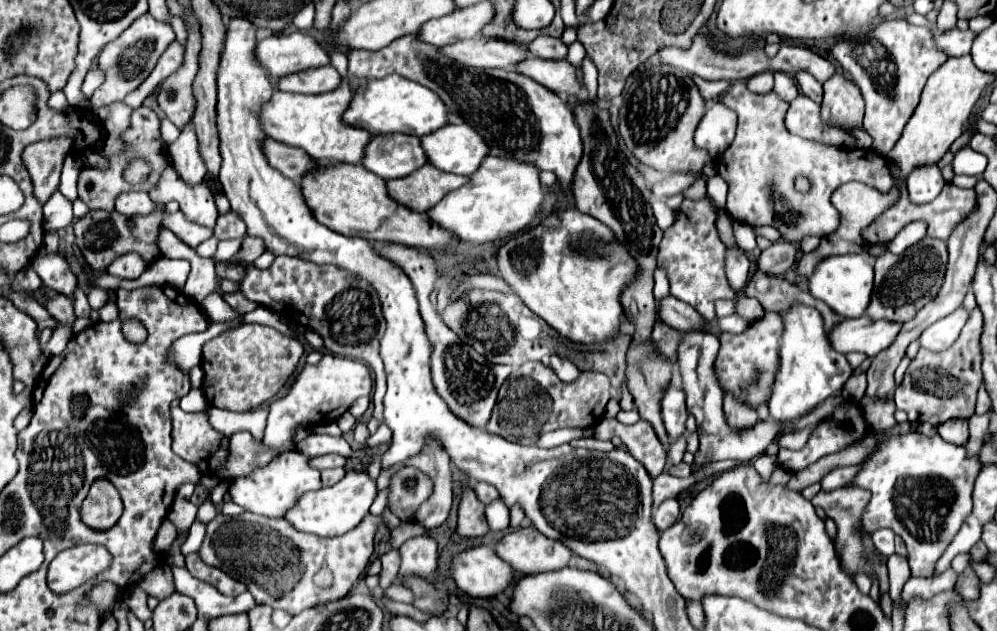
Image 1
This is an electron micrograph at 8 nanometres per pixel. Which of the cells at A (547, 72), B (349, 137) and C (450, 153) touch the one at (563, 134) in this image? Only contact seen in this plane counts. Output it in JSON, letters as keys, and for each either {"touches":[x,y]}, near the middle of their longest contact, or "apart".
{"A":{"touches":[539,83]},"B":{"touches":[347,63]},"C":{"touches":[479,135]}}

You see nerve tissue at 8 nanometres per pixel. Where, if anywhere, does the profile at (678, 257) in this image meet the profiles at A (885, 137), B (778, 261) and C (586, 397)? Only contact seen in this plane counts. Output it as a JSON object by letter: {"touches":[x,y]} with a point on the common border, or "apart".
{"A":"apart","B":"apart","C":"apart"}

